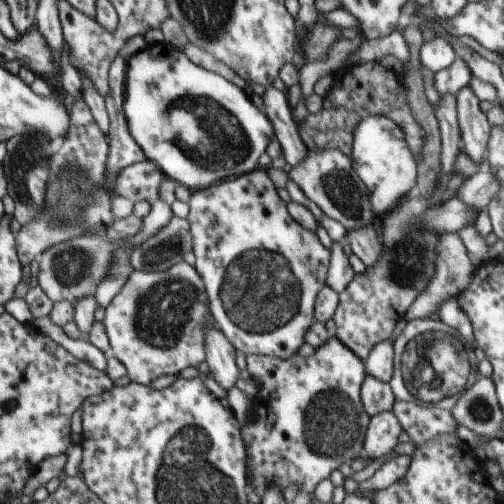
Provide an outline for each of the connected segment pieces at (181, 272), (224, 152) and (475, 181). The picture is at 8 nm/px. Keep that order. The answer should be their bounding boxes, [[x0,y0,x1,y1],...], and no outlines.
[[103,261,218,385],[123,42,275,192],[458,168,501,212]]

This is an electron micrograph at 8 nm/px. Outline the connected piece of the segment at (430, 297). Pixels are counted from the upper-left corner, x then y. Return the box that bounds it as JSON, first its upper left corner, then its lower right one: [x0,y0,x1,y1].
[405,233,476,321]

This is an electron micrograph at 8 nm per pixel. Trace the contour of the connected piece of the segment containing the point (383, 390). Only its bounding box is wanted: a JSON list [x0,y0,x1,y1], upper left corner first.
[361,374,396,417]

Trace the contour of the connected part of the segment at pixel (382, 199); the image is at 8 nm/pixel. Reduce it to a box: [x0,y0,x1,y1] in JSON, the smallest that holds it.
[352,115,417,216]

